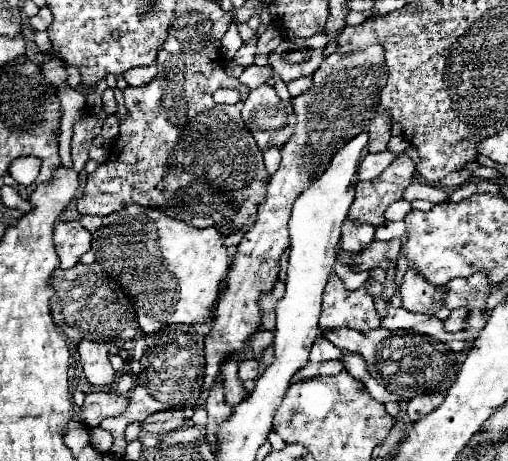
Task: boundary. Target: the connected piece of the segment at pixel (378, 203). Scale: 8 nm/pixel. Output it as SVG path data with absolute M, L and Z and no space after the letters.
M405 153L397 155L381 177L357 185L357 195L347 217L351 221L369 223L375 227L385 223L383 217L385 209L393 201L401 199L405 187L413 181L413 171L415 171L413 159Z

